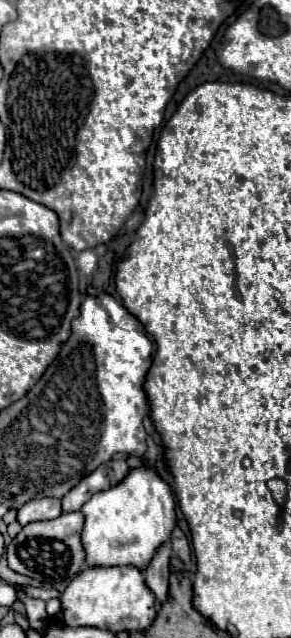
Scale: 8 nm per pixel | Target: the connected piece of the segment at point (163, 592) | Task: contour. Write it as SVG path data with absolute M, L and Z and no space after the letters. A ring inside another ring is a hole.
M169 544L161 546L161 550L157 550L153 562L145 570L145 582L149 590L155 594L157 604L163 604L169 596L169 552L171 552Z

